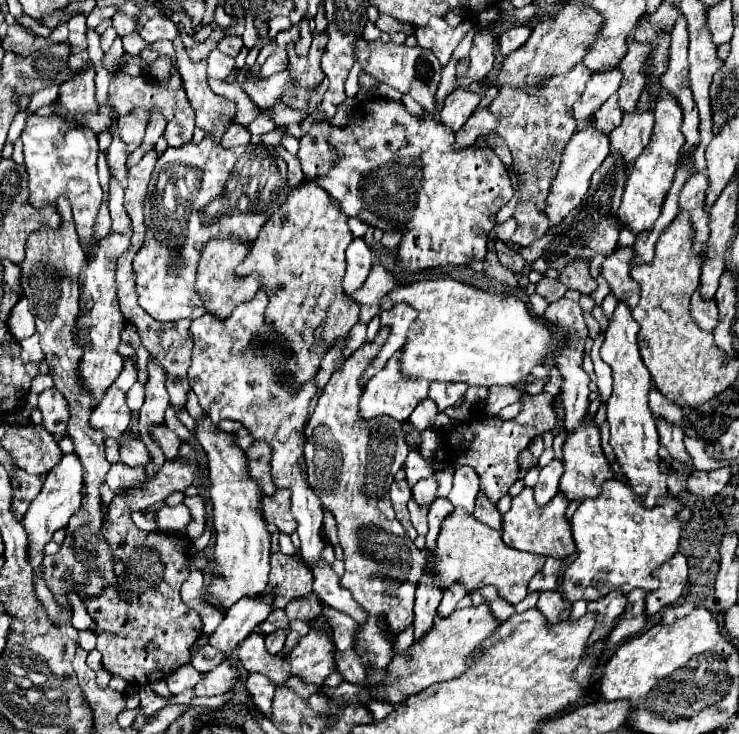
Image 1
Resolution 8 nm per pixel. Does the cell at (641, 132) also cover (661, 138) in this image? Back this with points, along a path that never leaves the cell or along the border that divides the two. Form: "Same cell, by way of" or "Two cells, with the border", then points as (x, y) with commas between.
Two cells, with the border (627, 170), (650, 144), (656, 122), (654, 111)

